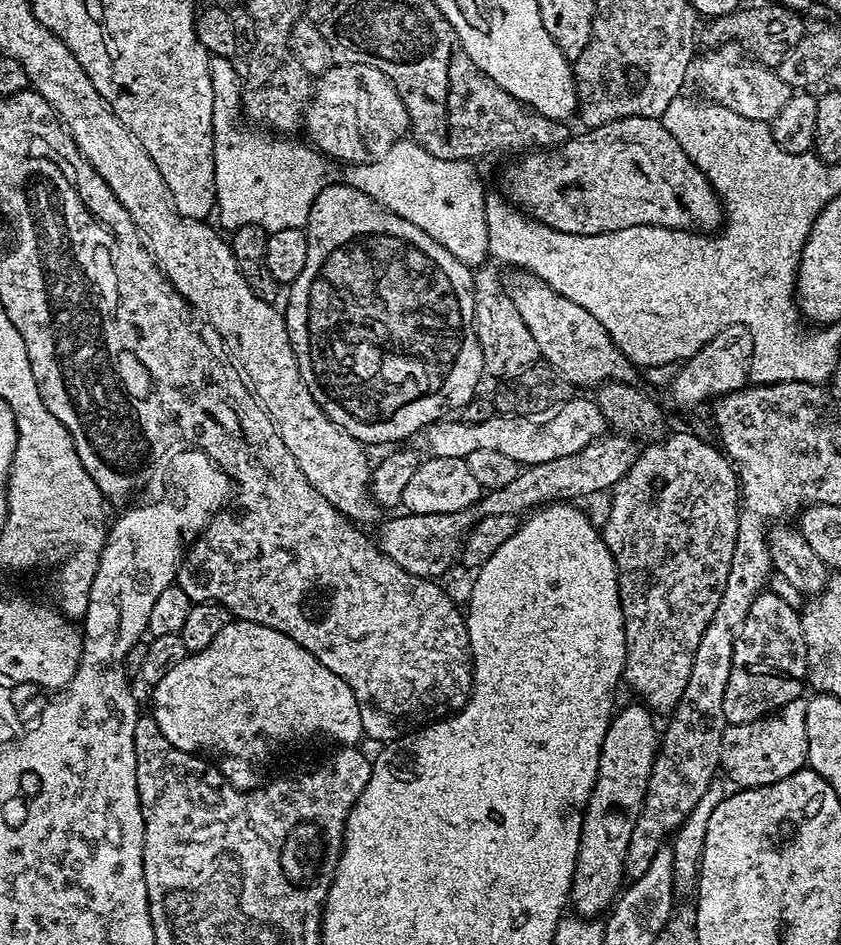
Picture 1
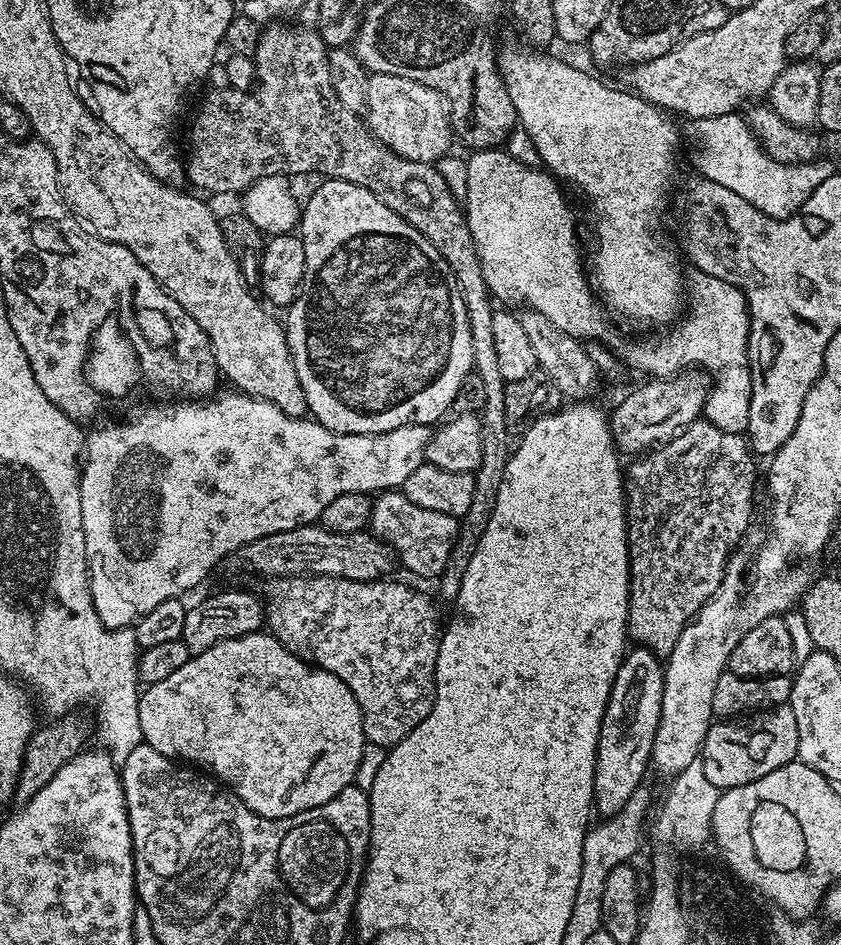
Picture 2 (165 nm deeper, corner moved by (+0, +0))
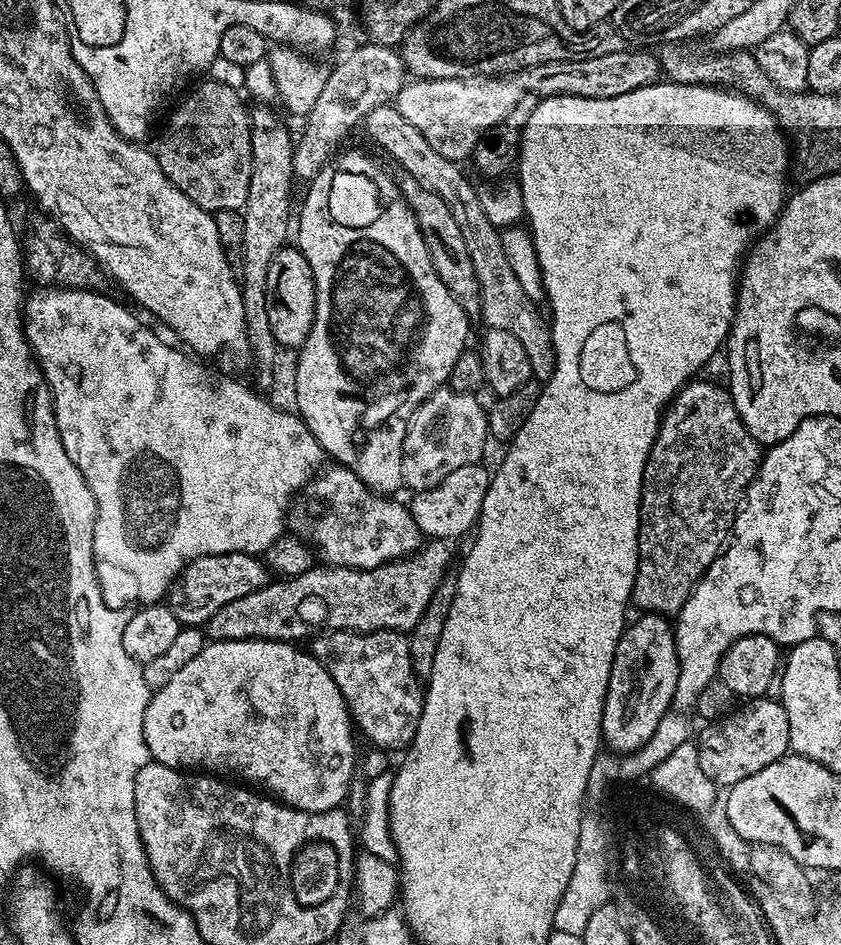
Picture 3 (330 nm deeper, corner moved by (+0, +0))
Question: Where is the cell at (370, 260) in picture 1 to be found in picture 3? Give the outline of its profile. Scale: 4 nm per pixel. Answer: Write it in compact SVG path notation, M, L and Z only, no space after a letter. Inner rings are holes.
M341 151L339 154L333 155L329 159L328 163L325 164L323 170L319 172L307 185L308 193L304 196L304 205L300 208L300 229L295 229L294 240L298 245L300 253L306 258L306 262L310 262L310 270L314 274L314 290L316 291L316 305L314 306L314 322L310 326L310 334L306 338L306 342L297 354L297 408L301 420L304 425L310 430L310 434L314 434L314 438L318 438L318 442L324 448L325 453L329 457L332 456L337 465L341 468L348 468L355 474L359 480L364 483L367 488L371 488L374 492L381 494L396 494L396 491L401 491L404 488L404 479L402 478L402 454L404 453L404 439L406 438L406 430L408 429L408 422L412 419L412 415L416 412L416 407L420 405L430 394L434 394L434 390L445 387L449 383L448 375L456 368L456 363L460 360L460 355L464 352L464 343L468 340L468 323L470 323L470 317L467 312L464 311L463 306L455 300L450 294L450 290L446 290L446 286L442 282L442 278L438 278L438 274L434 270L434 262L430 258L428 253L428 247L424 241L424 235L420 233L420 227L418 222L414 218L414 214L410 210L410 206L404 200L403 196L400 195L400 190L397 181L391 180L378 165L372 160L366 160L366 156L362 152L344 152Z

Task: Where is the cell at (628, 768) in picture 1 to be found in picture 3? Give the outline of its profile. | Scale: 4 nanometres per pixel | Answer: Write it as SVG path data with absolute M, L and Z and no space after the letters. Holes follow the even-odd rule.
M640 614L620 635L602 714L602 740L612 747L609 749L613 753L633 752L642 747L673 707L678 682L676 633L673 625L664 620L667 619L660 614Z

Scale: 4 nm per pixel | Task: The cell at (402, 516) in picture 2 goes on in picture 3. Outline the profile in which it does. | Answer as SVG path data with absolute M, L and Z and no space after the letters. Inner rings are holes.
M325 467L296 493L286 517L286 528L291 535L305 542L310 541L315 555L319 559L321 556L325 565L342 568L377 568L389 564L392 560L411 556L421 547L420 527L414 522L411 511L405 505L403 508L391 495L367 488L348 468L331 467Z

